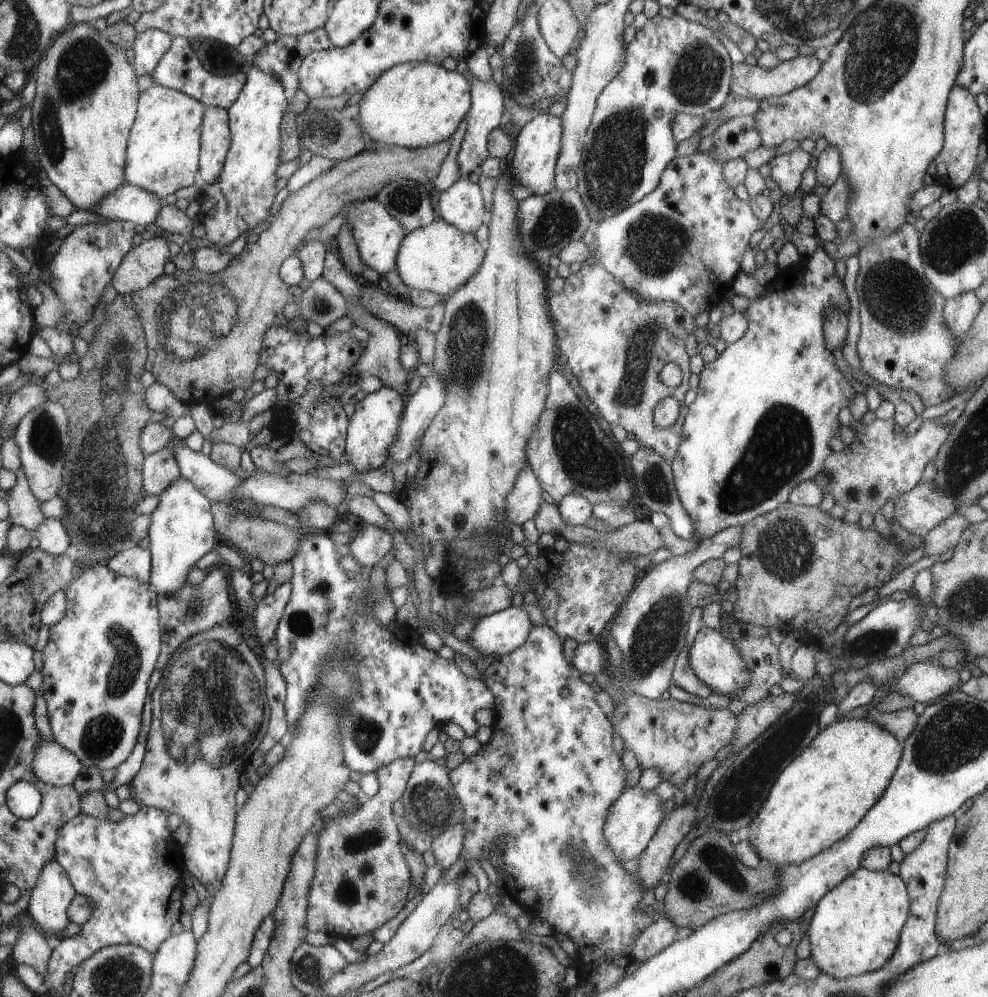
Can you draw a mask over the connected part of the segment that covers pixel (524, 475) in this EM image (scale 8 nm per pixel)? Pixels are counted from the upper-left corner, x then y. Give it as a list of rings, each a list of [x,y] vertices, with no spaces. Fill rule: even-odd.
[[[529,462],[518,472],[514,488],[507,496],[507,518],[522,526],[527,520],[534,519],[542,506],[542,487]]]

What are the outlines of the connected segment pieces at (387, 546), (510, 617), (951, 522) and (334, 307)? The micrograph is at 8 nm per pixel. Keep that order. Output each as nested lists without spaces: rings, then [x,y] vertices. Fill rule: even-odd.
[[[364,523],[355,540],[348,544],[349,552],[362,566],[377,565],[393,548],[393,537],[378,526]]]
[[[512,605],[482,617],[468,643],[483,656],[504,656],[524,644],[532,627],[524,606]]]
[[[956,514],[945,519],[923,538],[924,557],[938,558],[958,544],[961,533],[969,526],[968,522]]]
[[[320,276],[320,278],[313,280],[306,290],[302,291],[300,298],[296,302],[288,304],[285,314],[290,322],[299,320],[303,326],[306,326],[309,322],[310,324],[314,322],[314,324],[318,324],[318,326],[322,326],[326,330],[338,318],[348,314],[348,300],[334,284]]]

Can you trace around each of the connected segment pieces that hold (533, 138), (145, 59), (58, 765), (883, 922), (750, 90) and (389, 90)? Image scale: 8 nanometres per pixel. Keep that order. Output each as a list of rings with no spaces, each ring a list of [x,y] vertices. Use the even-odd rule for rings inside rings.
[[[542,112],[532,118],[514,140],[514,148],[509,159],[512,172],[516,173],[514,180],[530,189],[534,196],[546,196],[555,189],[555,168],[563,146],[562,117],[553,116],[550,112]]]
[[[149,29],[138,33],[133,45],[136,73],[139,76],[152,75],[173,42],[170,34],[160,30]]]
[[[43,738],[39,755],[36,756],[35,771],[36,776],[49,786],[66,787],[74,785],[84,765],[78,754],[58,740]]]
[[[863,866],[848,876],[839,887],[828,892],[816,906],[806,933],[806,937],[811,941],[811,957],[821,969],[821,973],[844,979],[883,967],[894,955],[902,929],[910,918],[911,900],[908,900],[908,894],[907,884],[902,877],[895,876],[888,870],[870,871]]]
[[[813,54],[782,61],[772,69],[762,69],[759,65],[749,66],[746,63],[733,64],[730,83],[731,94],[761,103],[762,100],[780,97],[796,88],[805,86],[820,70],[820,65]]]
[[[430,62],[401,63],[368,88],[353,119],[371,141],[402,148],[424,148],[447,140],[470,108],[470,84],[460,72]]]

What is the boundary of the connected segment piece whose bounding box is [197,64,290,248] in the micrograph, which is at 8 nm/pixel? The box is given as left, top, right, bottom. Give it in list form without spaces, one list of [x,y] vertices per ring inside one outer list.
[[[252,64],[245,73],[246,81],[228,109],[232,135],[231,150],[227,154],[223,174],[215,183],[203,183],[198,201],[201,214],[198,222],[205,228],[206,241],[218,248],[232,244],[250,226],[258,224],[268,216],[276,196],[274,172],[280,164],[282,150],[282,122],[290,100],[282,82],[273,75],[259,70]]]

